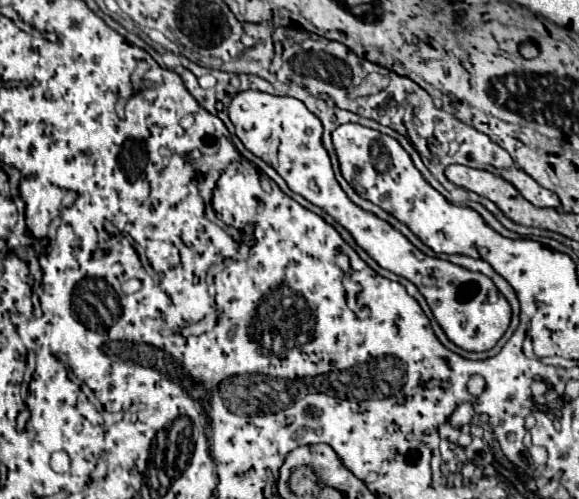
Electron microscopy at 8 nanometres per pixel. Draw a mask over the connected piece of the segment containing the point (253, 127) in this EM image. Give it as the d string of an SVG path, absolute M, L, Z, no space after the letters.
M242 91L228 105L228 115L234 123L236 137L244 147L274 167L294 193L324 209L380 267L406 277L418 287L438 325L454 345L478 353L488 351L498 343L510 325L510 305L502 295L498 295L496 285L482 273L472 273L452 265L450 261L424 255L392 225L354 205L332 173L330 157L322 147L322 123L302 101L262 91Z

